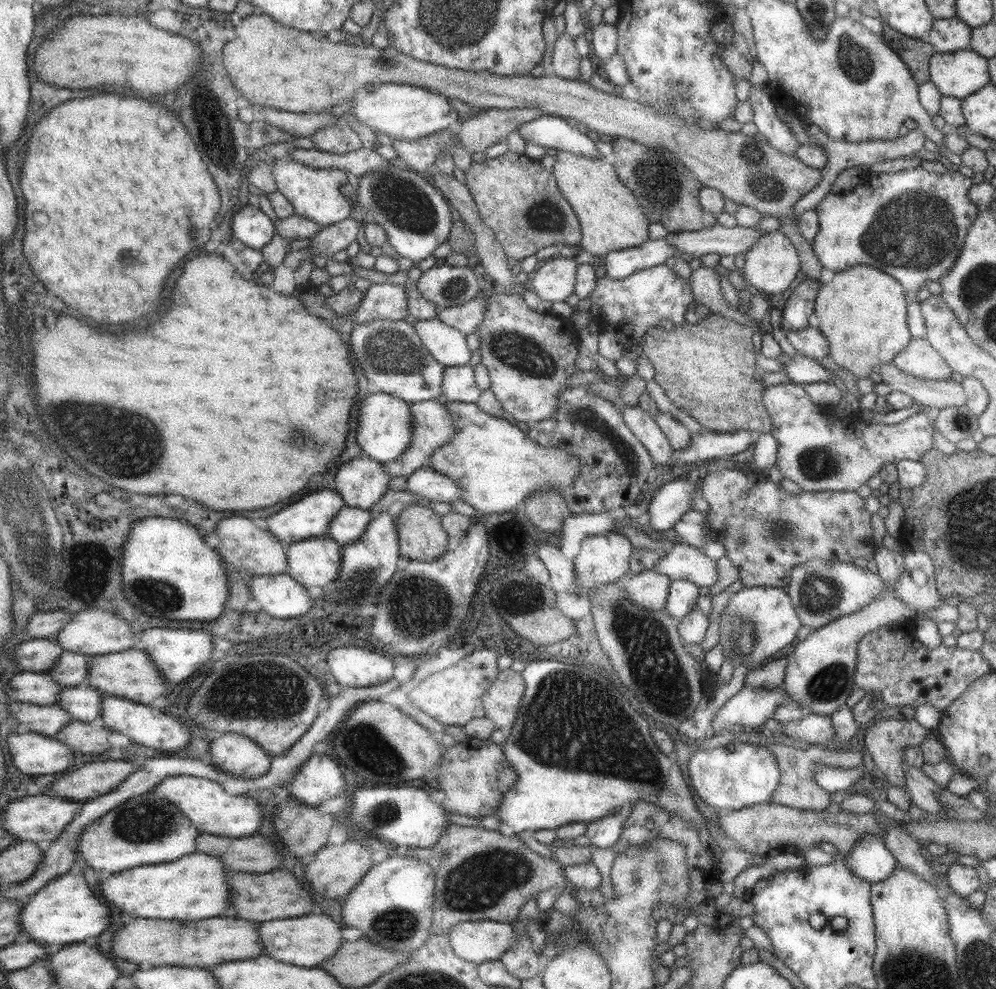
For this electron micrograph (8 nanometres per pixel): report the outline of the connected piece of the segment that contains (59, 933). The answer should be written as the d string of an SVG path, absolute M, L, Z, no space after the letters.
M85 871L68 873L54 879L27 902L20 916L20 923L27 933L25 940L41 943L53 952L59 946L85 942L109 928L114 907L89 888L85 874Z

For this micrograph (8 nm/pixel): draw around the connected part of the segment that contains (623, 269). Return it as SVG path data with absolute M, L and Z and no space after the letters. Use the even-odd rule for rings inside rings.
M664 238L647 239L639 246L606 252L598 260L600 272L612 279L622 279L633 272L664 262L678 250Z

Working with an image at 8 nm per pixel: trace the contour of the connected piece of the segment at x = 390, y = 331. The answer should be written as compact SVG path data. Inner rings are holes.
M375 319L353 326L349 334L349 346L355 354L357 366L362 368L363 376L368 380L371 389L383 392L394 398L399 398L405 403L421 402L423 400L434 400L441 393L442 372L445 366L439 364L429 351L423 346L411 324L401 320Z

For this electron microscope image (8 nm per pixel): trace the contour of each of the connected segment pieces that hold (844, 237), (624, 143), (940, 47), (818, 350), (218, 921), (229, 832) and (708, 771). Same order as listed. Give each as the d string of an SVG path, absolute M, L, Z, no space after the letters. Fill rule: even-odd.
M948 164L945 169L945 173L934 174L920 165L889 173L871 173L870 186L858 184L851 191L829 193L814 208L819 228L810 245L818 263L834 273L861 264L890 274L905 292L905 323L912 338L923 338L926 334L919 302L915 301L917 290L925 281L938 281L952 265L961 250L967 229L980 209L967 198L967 190L973 186L971 177Z
M615 137L611 142L612 157L608 159L614 166L617 178L623 183L623 186L633 194L637 206L647 217L650 223L662 224L669 233L681 231L696 231L705 227L713 226L716 223L716 216L707 212L698 201L698 193L702 184L695 180L689 169L686 169L679 159L664 148L648 147L634 140Z
M956 16L934 19L925 40L934 52L953 53L968 49L972 28Z
M807 326L801 330L783 329L783 332L797 354L816 360L827 357L828 346L819 329Z
M211 917L196 921L154 918L129 920L113 938L110 949L115 957L123 958L139 967L198 966L210 969L222 962L255 958L262 954L263 945L257 935L258 921L235 917Z
M191 775L165 777L150 793L176 806L178 812L186 816L199 833L225 838L251 837L261 824L261 808L257 802L243 795L230 796L219 783L206 778Z
M730 742L727 745L695 750L687 762L687 770L691 786L703 802L720 811L734 811L750 807L759 803L769 803L768 798L778 785L780 770L776 758L761 745L747 744L746 742Z

